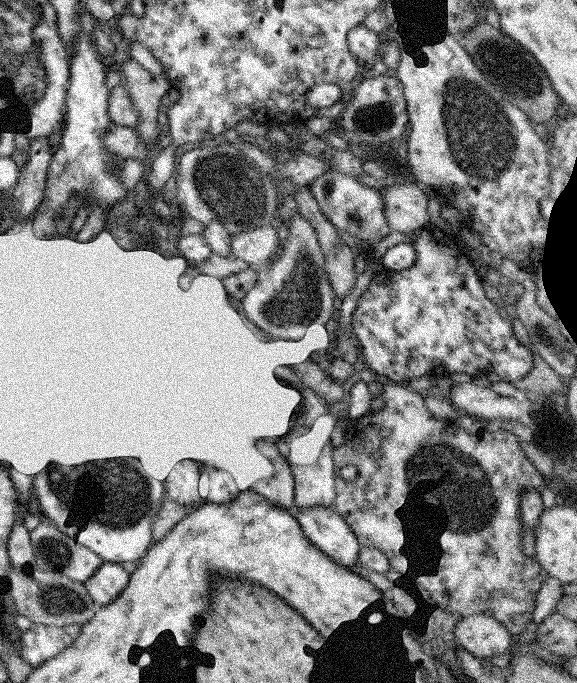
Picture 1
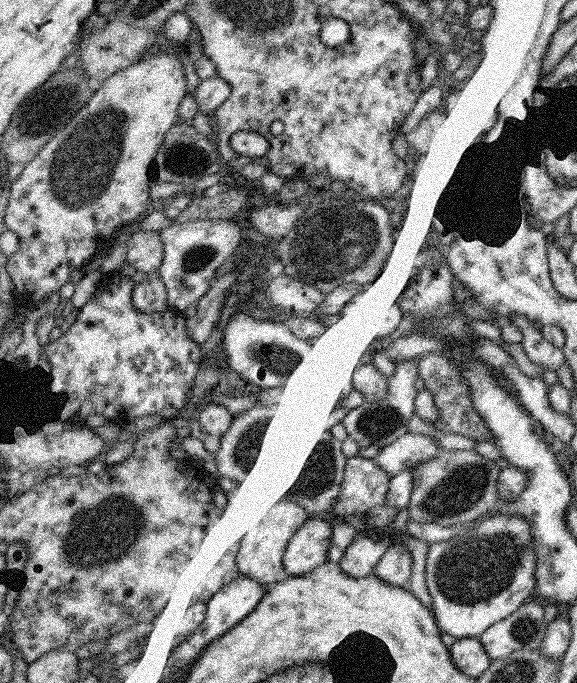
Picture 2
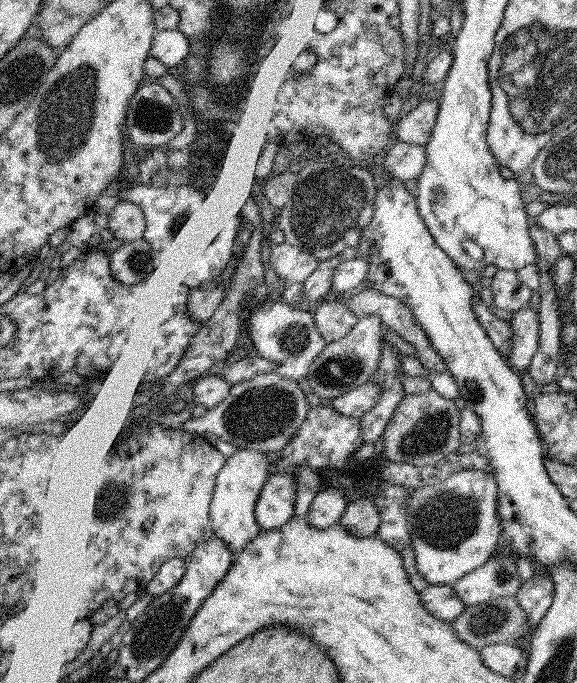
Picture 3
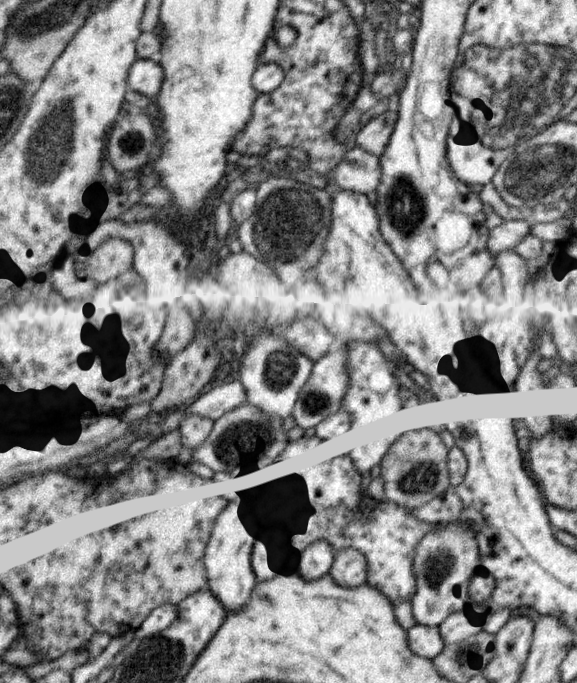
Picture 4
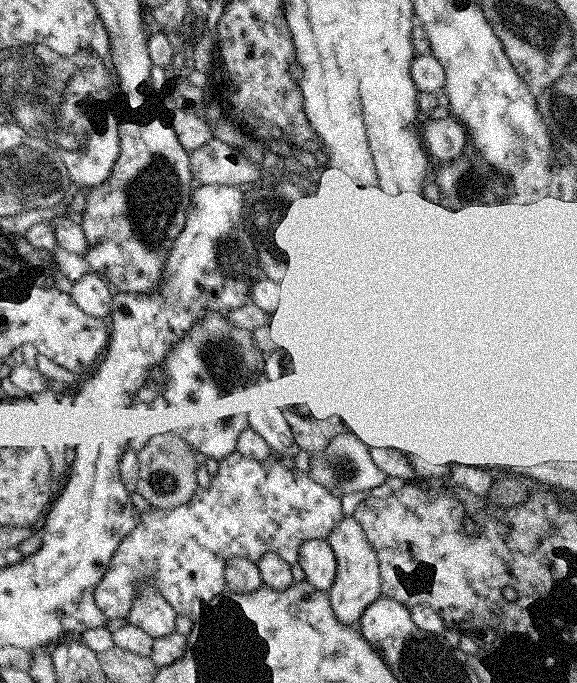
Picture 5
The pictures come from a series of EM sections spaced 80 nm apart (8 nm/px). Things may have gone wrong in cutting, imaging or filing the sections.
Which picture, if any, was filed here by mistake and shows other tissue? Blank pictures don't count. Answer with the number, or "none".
none

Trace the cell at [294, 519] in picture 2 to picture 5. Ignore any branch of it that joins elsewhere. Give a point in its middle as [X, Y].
[356, 587]

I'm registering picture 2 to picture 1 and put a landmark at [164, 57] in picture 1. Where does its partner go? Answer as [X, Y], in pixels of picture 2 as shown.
[404, 111]

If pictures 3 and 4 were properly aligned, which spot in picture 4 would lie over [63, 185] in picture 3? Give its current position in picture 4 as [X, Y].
[46, 221]

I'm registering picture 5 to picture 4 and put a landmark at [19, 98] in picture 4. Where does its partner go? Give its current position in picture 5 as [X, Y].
[544, 97]

